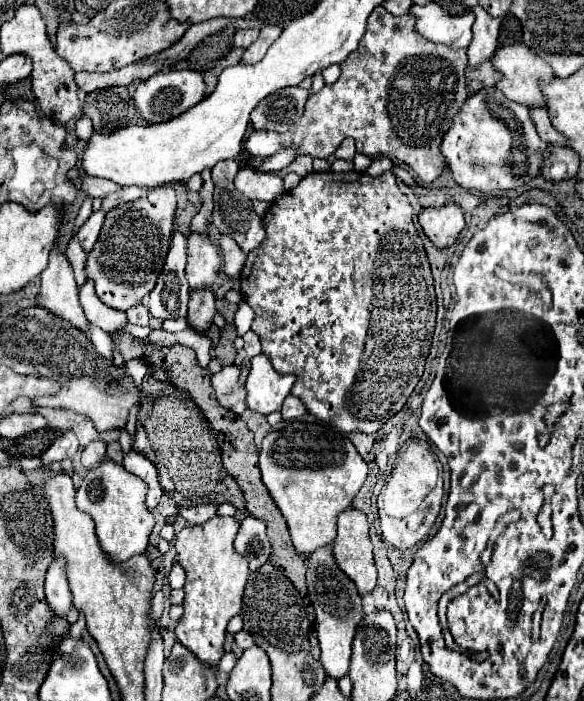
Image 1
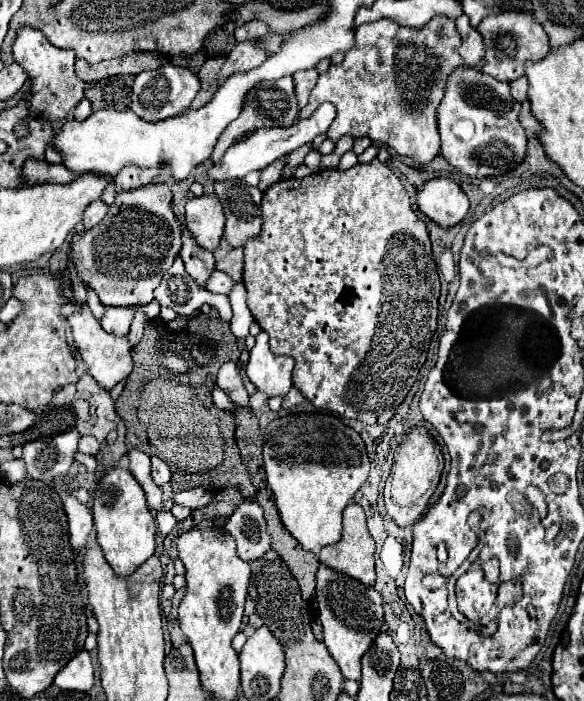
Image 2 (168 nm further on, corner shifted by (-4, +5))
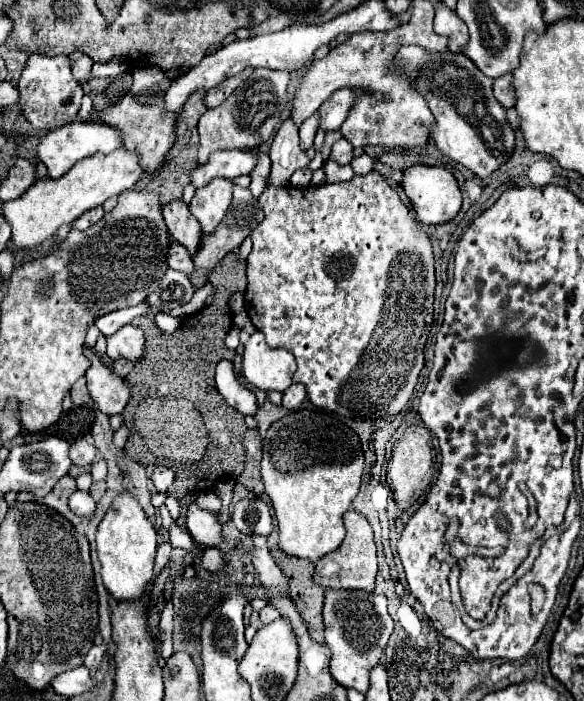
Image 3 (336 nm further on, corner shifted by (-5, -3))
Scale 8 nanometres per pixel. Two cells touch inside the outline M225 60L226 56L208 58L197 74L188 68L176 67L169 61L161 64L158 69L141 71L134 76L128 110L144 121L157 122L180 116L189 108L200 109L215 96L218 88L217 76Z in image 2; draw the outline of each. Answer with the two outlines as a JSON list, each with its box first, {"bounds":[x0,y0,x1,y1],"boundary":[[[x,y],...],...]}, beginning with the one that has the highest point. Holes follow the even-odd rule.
[{"bounds":[191,56,226,109],"boundary":[[[218,56],[208,58],[208,60],[204,61],[204,65],[202,65],[201,69],[199,69],[199,72],[196,74],[201,83],[201,88],[191,102],[191,109],[200,109],[200,107],[205,106],[211,101],[212,97],[215,96],[218,88],[217,76],[225,60],[226,56]]]},{"bounds":[128,61,201,122],"boundary":[[[166,61],[158,69],[141,71],[134,76],[128,110],[147,122],[164,121],[188,110],[200,88],[201,83],[194,72]]]}]

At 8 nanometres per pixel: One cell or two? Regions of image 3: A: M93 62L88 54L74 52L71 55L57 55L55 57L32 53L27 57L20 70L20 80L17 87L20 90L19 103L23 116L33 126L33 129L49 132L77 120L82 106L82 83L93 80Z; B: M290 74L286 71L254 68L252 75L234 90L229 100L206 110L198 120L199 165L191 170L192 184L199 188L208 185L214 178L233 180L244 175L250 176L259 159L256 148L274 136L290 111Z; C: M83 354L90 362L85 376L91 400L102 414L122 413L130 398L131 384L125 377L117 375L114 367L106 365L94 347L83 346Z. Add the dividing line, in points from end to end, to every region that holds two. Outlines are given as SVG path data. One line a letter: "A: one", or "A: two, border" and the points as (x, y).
A: two, border (69, 56), (70, 72), (81, 83)
B: two, border (255, 150), (240, 148), (217, 150), (204, 164), (199, 164)
C: one

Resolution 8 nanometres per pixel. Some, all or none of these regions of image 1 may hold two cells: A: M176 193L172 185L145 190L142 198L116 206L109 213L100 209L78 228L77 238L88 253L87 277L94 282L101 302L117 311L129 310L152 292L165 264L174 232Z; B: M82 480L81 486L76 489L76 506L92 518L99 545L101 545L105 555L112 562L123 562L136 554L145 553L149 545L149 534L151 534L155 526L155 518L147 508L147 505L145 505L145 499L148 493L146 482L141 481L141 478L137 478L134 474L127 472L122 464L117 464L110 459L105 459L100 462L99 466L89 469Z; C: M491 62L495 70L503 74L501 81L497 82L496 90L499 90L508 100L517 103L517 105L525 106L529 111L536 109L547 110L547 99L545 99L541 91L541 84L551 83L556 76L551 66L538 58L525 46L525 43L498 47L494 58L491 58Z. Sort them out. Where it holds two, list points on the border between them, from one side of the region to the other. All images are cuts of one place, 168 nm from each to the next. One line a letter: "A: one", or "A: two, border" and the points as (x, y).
A: two, border (106, 213), (95, 245), (88, 253)
B: one
C: one

